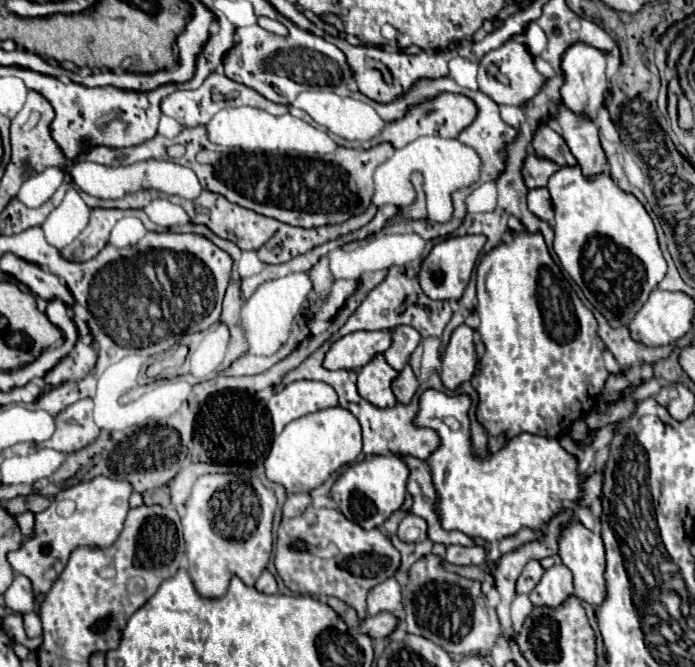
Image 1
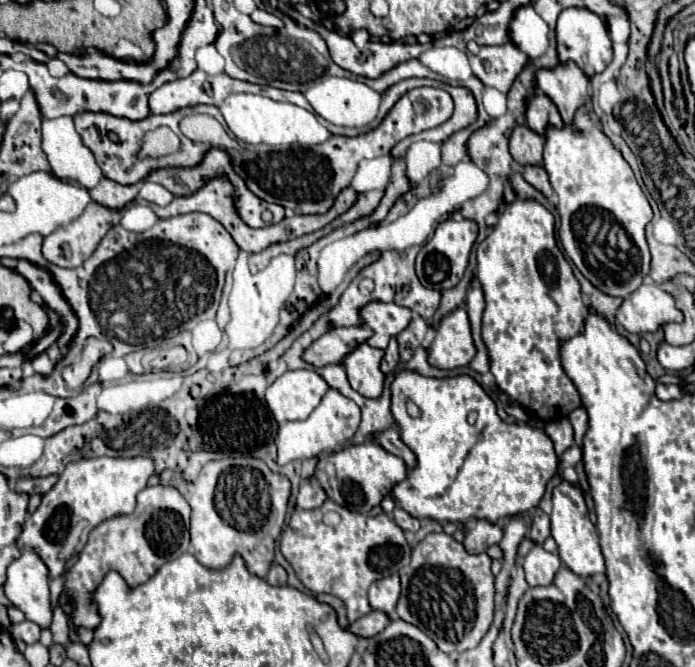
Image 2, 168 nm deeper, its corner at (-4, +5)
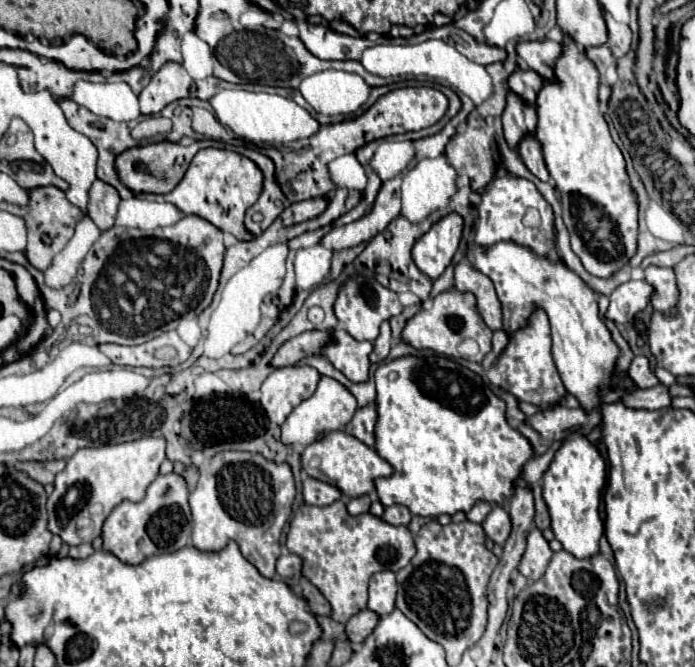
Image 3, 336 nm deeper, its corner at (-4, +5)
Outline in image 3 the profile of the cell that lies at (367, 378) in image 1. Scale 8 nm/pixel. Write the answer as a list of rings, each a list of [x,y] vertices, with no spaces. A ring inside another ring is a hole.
[[[334,329],[332,337],[336,339],[336,345],[326,347],[326,359],[350,381],[354,383],[368,381],[370,371],[368,355],[372,353],[372,343],[356,341],[344,329]]]

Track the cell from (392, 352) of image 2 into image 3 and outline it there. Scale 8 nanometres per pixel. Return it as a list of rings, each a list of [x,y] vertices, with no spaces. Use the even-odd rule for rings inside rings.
[[[384,321],[380,327],[380,337],[374,341],[374,351],[376,361],[384,361],[390,353],[390,323]]]

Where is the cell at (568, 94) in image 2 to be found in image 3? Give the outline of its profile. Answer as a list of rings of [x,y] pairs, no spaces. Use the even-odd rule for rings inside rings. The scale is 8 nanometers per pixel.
[[[544,39],[544,41],[522,41],[516,47],[518,55],[530,71],[536,71],[542,79],[552,79],[552,63],[562,51],[562,43]]]

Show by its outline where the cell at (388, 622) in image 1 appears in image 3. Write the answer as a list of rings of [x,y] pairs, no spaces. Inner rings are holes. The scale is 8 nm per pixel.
[[[364,609],[360,613],[356,613],[348,623],[346,623],[346,635],[352,643],[362,643],[376,627],[376,623],[380,621],[380,617],[370,611],[370,609]]]

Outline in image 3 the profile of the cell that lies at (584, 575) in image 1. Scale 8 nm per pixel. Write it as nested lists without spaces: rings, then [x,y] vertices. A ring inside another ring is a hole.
[[[570,433],[542,477],[542,497],[548,505],[556,539],[562,543],[564,551],[576,555],[576,559],[590,559],[598,553],[598,541],[604,529],[598,507],[604,483],[606,465],[598,449],[590,445],[584,435]]]

